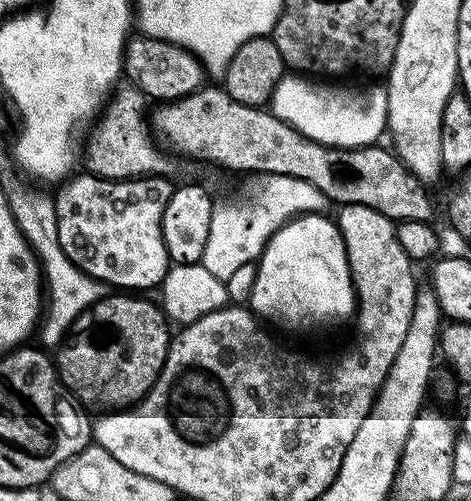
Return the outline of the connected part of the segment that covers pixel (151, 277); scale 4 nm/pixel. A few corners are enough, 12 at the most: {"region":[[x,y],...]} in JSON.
{"region":[[89,171],[52,197],[64,255],[157,290],[169,180]]}

